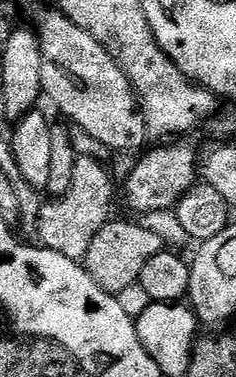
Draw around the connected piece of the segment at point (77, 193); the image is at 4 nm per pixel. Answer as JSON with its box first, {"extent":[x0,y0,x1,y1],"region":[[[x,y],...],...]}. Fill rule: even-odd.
{"extent":[36,157,114,261],"region":[[[78,157],[76,169],[72,169],[72,185],[68,193],[42,204],[36,228],[37,242],[41,246],[75,261],[85,260],[92,237],[96,237],[96,233],[100,233],[100,229],[104,229],[104,225],[112,219],[110,210],[114,207],[114,183],[106,172],[106,166],[101,159]]]}

